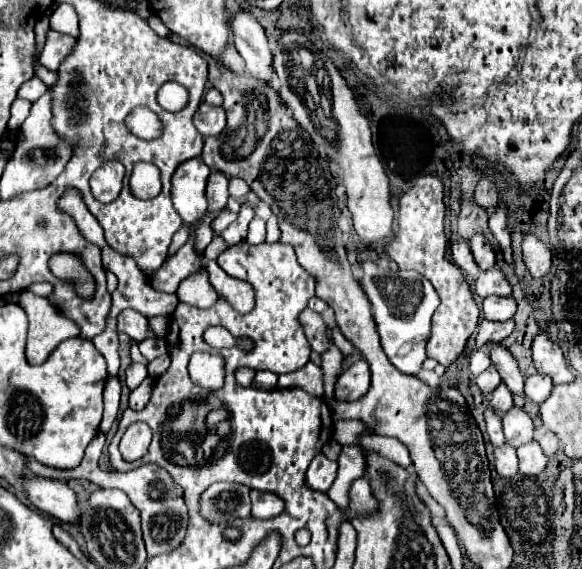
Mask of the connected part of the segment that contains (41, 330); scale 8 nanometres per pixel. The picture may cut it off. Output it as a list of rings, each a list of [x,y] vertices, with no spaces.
[[[25,291],[19,295],[19,305],[27,311],[29,317],[27,359],[33,365],[43,363],[61,341],[81,333],[69,317],[65,317],[57,307],[49,303],[49,299]]]

